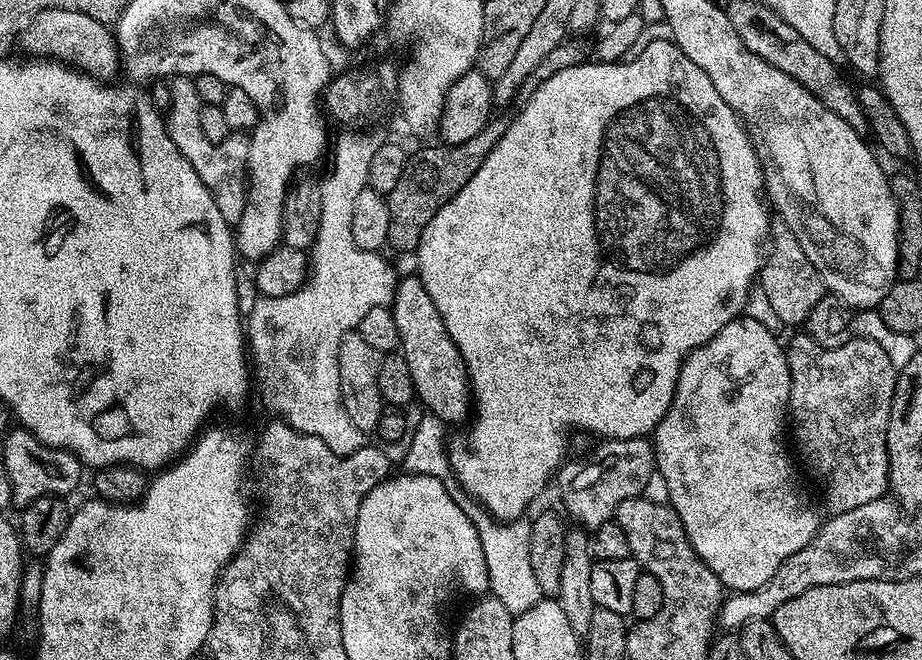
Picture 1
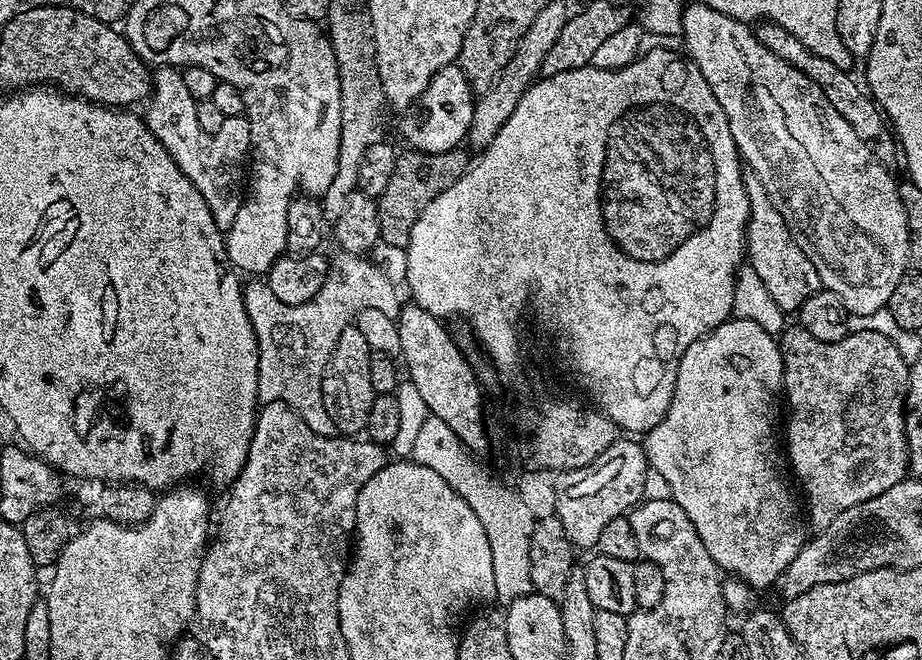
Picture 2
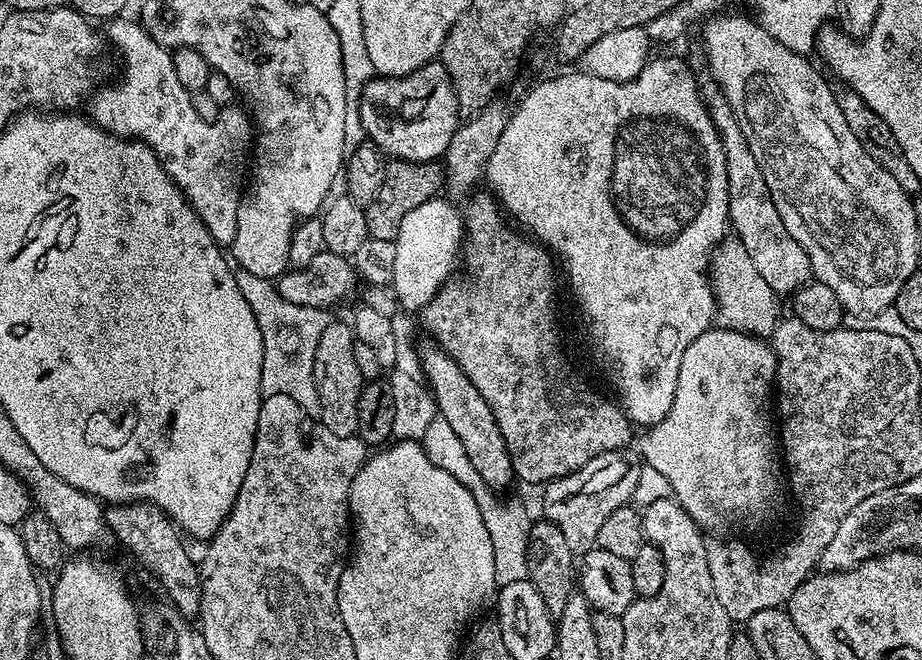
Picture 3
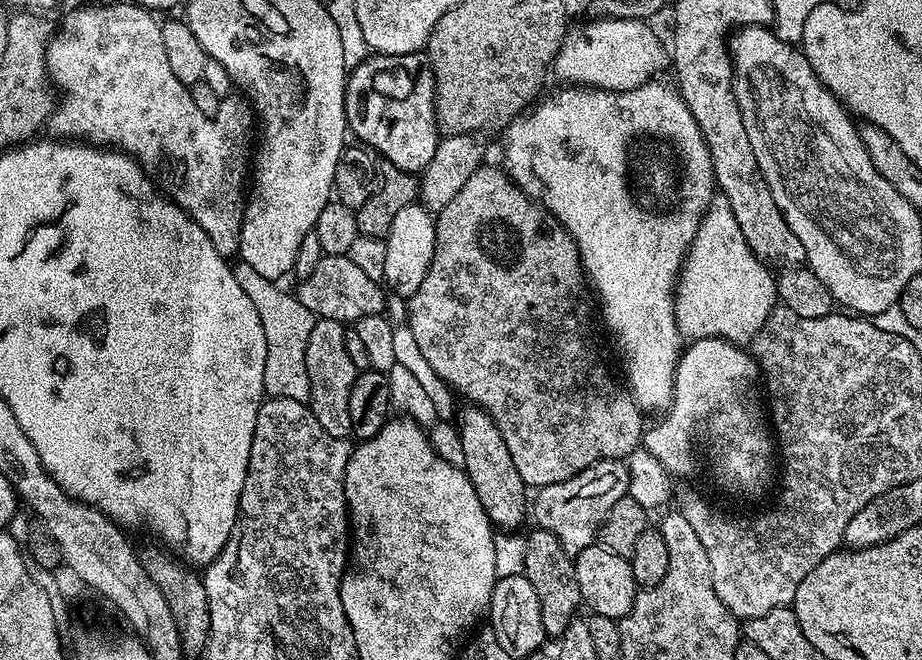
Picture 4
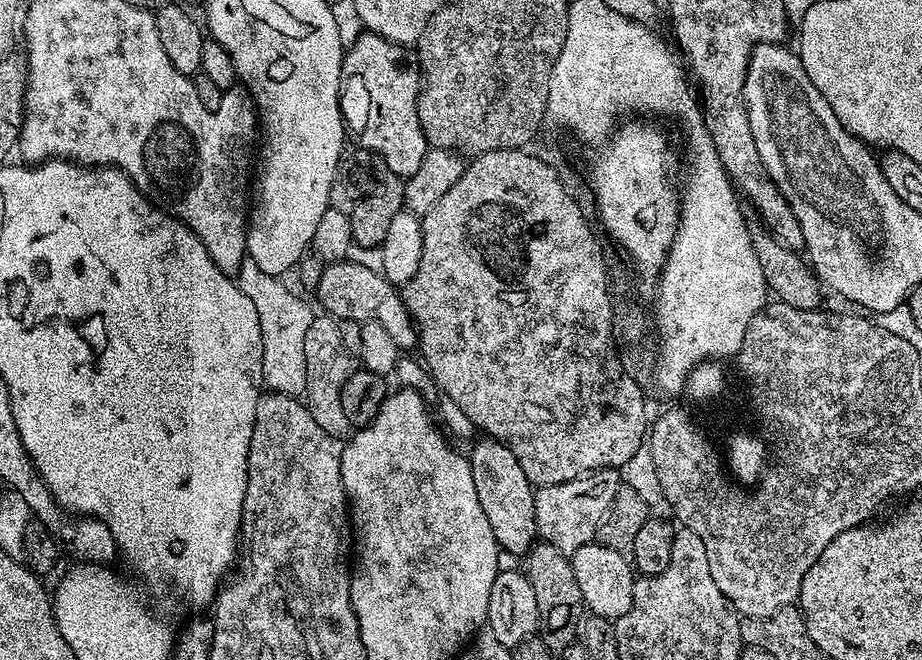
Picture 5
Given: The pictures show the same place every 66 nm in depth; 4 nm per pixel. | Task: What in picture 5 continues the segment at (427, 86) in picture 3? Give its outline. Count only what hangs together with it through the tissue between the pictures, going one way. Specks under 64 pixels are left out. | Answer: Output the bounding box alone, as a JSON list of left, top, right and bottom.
[340,31,430,178]

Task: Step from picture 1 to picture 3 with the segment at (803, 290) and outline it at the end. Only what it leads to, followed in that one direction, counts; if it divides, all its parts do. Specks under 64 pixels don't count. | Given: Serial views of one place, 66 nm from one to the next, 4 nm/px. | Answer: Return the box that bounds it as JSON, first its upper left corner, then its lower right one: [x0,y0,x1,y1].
[699,79,813,298]

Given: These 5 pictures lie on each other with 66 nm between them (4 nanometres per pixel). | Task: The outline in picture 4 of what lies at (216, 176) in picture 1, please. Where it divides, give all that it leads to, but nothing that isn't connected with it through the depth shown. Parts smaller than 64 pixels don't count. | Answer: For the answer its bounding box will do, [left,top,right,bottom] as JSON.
[45,2,254,258]

